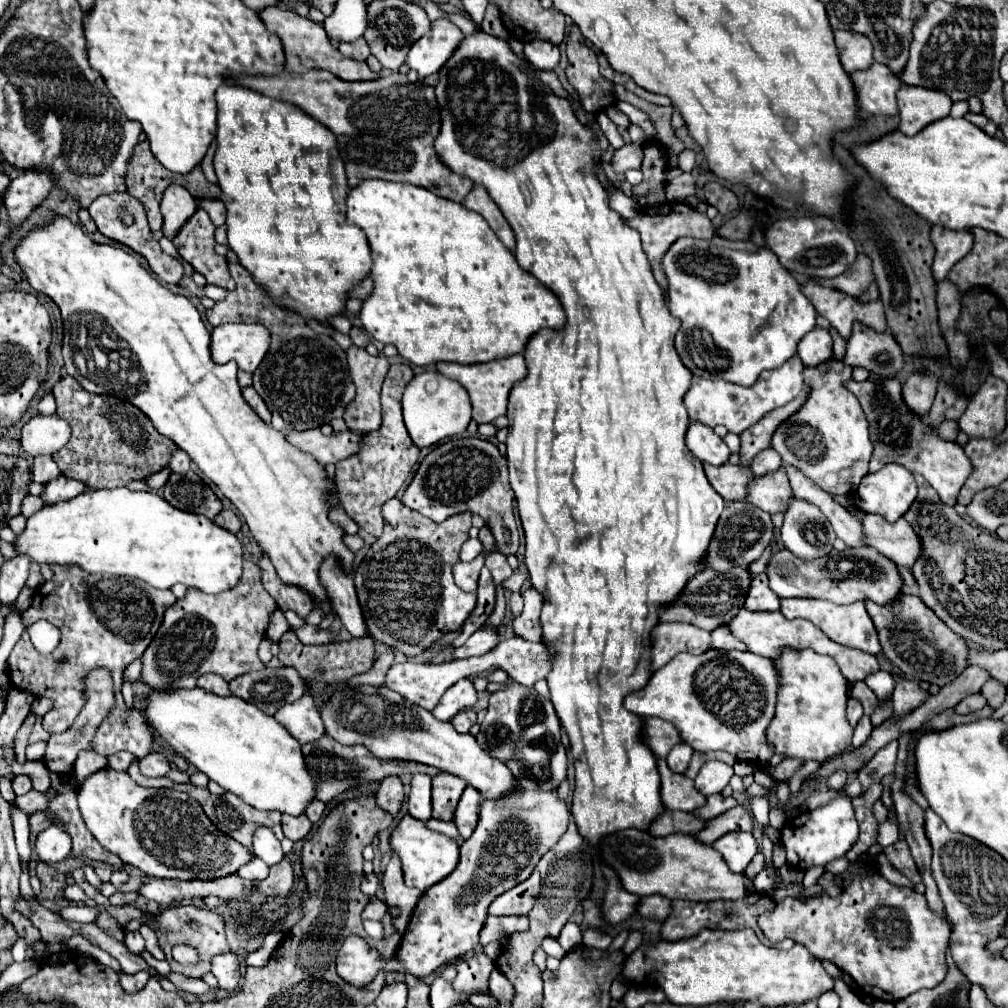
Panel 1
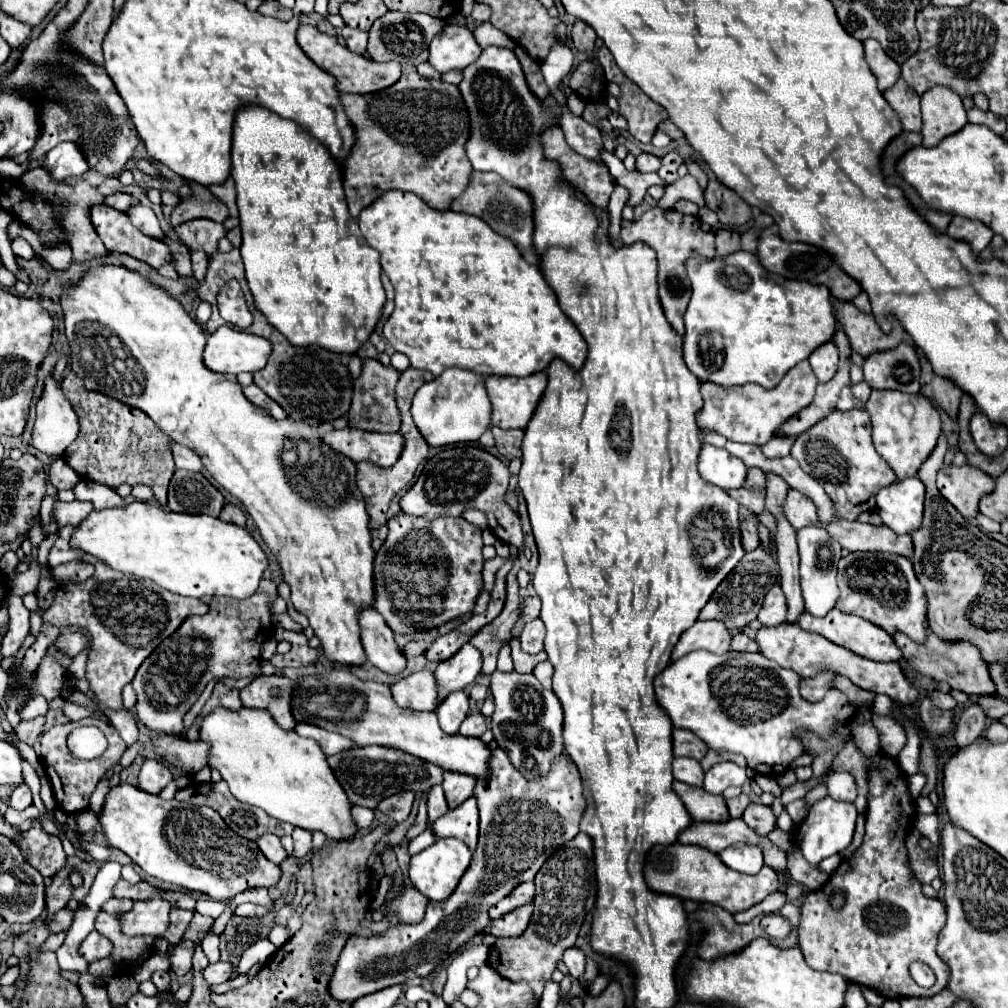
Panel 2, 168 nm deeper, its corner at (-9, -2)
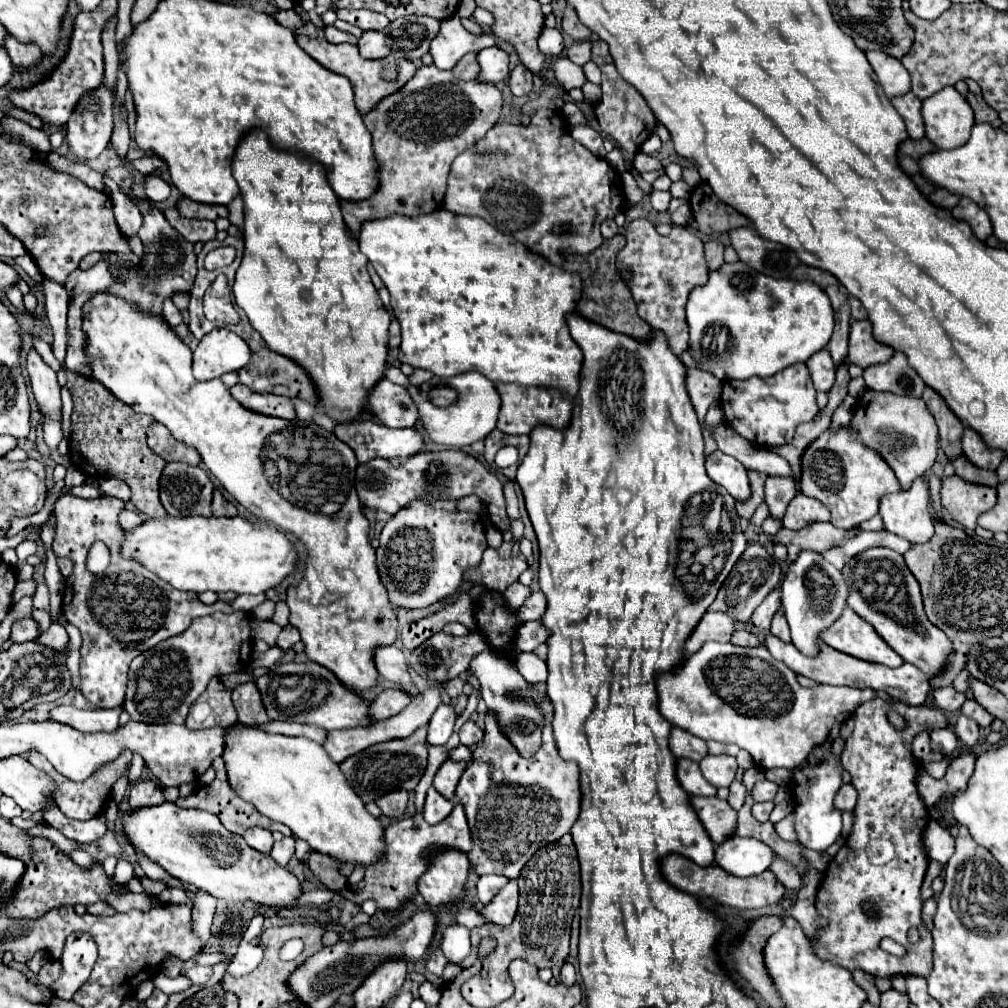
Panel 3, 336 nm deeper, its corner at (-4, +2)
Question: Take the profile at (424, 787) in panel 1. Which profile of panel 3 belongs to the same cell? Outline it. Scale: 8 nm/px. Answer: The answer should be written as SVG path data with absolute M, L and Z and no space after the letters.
M435 788L427 790L427 800L425 800L425 808L423 808L423 818L429 824L437 824L441 820L445 820L453 810L453 802L447 800L445 796L441 796Z

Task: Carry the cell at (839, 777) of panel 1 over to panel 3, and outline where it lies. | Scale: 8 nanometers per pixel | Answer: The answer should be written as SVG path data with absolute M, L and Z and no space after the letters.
M843 784L839 794L835 796L835 808L845 812L845 810L855 810L857 806L857 790L851 784Z

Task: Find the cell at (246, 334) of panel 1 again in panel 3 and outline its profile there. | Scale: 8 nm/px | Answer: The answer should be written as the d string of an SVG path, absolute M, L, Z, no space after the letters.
M227 328L211 330L193 352L193 376L201 382L241 370L251 358L247 344Z

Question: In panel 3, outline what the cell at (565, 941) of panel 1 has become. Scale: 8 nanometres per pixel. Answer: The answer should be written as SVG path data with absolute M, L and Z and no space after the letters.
M565 962L563 964L563 968L561 968L561 982L565 984L565 986L573 986L575 984L575 980L577 980L577 972L575 972L575 968L573 968L573 964L569 964L569 962Z

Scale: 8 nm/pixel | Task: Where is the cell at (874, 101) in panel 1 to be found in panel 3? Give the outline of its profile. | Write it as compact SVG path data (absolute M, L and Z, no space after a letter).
M909 92L907 96L893 98L891 102L893 102L895 110L901 114L901 118L905 120L909 136L913 140L921 140L925 136L925 124L921 118L921 100L913 92Z

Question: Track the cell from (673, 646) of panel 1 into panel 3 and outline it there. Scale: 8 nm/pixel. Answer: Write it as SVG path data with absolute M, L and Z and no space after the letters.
M707 612L699 626L693 630L691 638L685 644L687 654L695 654L701 650L701 646L709 640L715 642L729 642L733 630L737 626L737 620L723 614L723 612Z

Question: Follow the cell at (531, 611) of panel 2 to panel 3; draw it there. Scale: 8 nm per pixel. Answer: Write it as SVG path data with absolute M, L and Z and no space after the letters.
M533 592L517 612L519 612L519 618L523 622L541 620L543 614L545 614L545 596L541 592Z

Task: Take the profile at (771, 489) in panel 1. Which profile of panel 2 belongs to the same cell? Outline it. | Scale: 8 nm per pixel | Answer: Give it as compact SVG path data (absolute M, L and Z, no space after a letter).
M794 488L788 490L788 496L784 498L784 504L782 504L782 512L796 530L810 524L818 524L814 502Z

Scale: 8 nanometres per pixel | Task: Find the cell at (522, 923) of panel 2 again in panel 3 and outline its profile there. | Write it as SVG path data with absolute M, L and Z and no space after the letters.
M509 880L507 886L503 886L503 890L499 890L499 894L495 894L495 898L483 906L485 918L501 926L511 924L511 918L515 916L517 910L517 898L519 898L517 880Z

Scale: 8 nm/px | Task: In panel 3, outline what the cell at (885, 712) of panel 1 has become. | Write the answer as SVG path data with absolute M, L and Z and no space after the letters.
M923 731L914 738L912 750L915 758L921 763L937 762L945 757L941 753L932 751L928 731Z

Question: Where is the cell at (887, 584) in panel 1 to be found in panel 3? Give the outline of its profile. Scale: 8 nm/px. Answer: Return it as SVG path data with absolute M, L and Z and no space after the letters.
M869 548L843 566L843 576L851 586L851 598L847 600L847 604L861 618L865 618L905 662L915 664L929 678L939 676L939 672L945 670L953 652L951 640L943 630L927 620L919 584L907 570L901 554L889 548Z

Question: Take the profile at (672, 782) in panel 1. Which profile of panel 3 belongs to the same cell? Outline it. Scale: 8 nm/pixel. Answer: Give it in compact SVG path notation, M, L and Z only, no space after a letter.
M691 796L691 804L699 814L699 820L703 822L707 834L715 844L721 844L723 840L731 838L735 834L737 826L737 812L717 796L703 798L703 796Z

